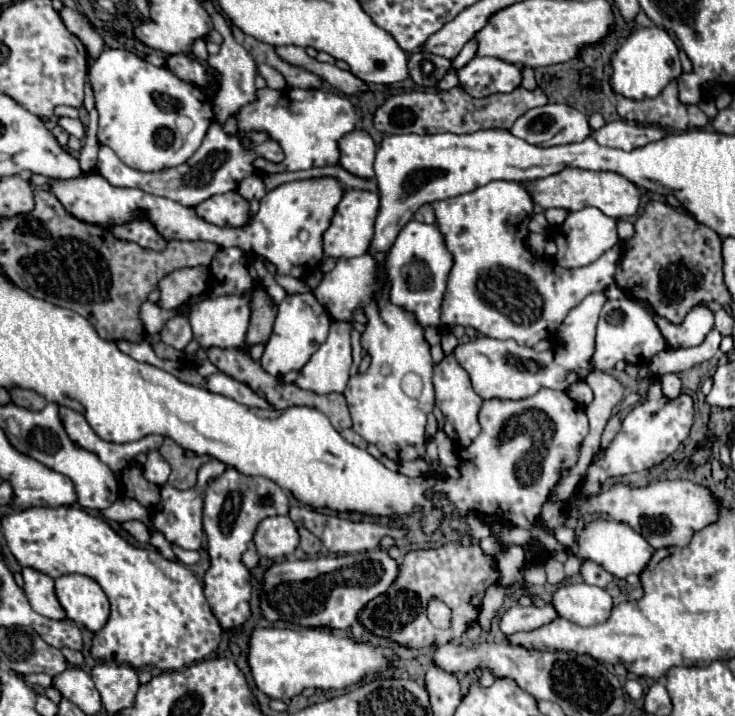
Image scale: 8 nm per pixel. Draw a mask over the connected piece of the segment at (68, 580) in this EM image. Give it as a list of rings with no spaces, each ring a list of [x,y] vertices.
[[[78,573],[62,575],[56,579],[56,597],[66,611],[66,617],[76,621],[78,625],[98,631],[104,627],[108,615],[110,615],[110,605],[108,597],[102,591],[102,587]]]

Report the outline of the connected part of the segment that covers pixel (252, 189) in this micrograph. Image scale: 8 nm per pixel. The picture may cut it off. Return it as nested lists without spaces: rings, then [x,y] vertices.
[[[250,175],[250,177],[246,177],[246,179],[240,183],[238,191],[240,191],[240,195],[244,195],[248,201],[252,201],[252,199],[262,199],[262,197],[266,195],[266,185],[264,185],[264,181],[262,181],[260,175]]]

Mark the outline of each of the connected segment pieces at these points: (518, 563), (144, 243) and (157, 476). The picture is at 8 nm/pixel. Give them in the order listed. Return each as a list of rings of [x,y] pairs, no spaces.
[[[506,545],[496,555],[496,565],[500,571],[500,583],[514,583],[516,577],[522,575],[524,567],[526,567],[522,547],[520,545]]]
[[[130,223],[128,227],[112,227],[110,231],[118,239],[140,243],[140,247],[148,247],[154,251],[162,251],[166,247],[166,241],[160,239],[160,235],[152,227],[152,223]]]
[[[158,451],[148,453],[148,461],[144,463],[144,477],[156,485],[164,485],[168,481],[170,467],[168,461]]]

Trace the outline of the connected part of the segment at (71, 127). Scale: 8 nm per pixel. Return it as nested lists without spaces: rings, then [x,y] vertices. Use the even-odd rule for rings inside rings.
[[[60,119],[60,127],[66,131],[66,133],[70,133],[70,135],[74,135],[74,137],[78,137],[78,139],[84,139],[84,135],[86,135],[86,131],[84,131],[84,125],[80,123],[80,119]]]

